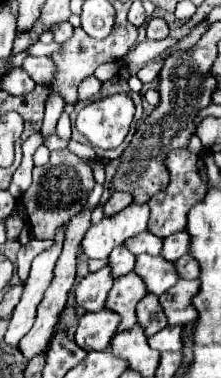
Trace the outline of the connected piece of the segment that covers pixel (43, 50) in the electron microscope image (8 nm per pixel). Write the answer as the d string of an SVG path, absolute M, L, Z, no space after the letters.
M37 41L35 44L28 47L27 55L48 56L51 55L52 53L56 53L56 51L59 51L60 47L61 45L54 41L50 44L44 44L40 41Z

